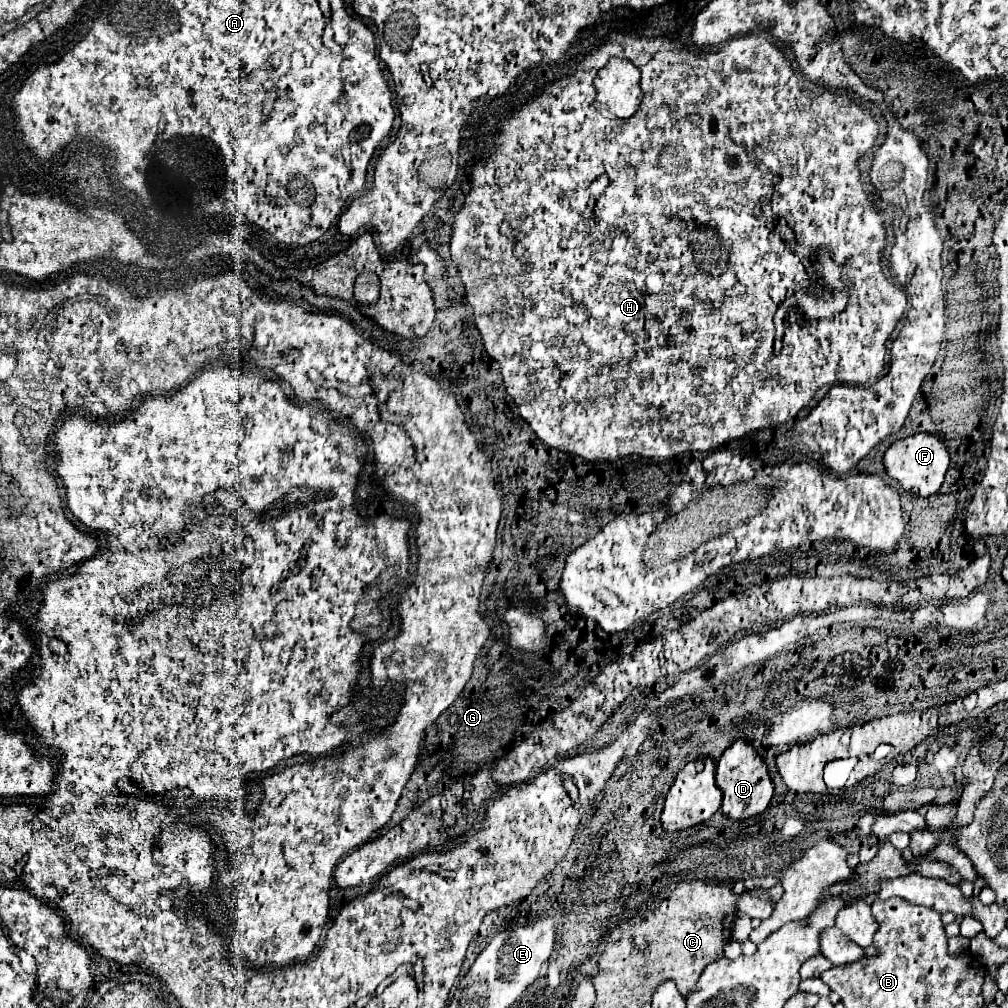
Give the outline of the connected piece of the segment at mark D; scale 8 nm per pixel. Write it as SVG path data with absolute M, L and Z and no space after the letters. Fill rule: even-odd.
M745 740L733 742L723 752L717 764L717 788L723 792L721 810L729 820L747 820L759 816L769 806L773 796L773 782L767 774L767 766Z

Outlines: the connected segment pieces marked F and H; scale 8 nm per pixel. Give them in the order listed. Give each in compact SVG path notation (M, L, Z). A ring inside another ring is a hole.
M915 434L905 440L893 442L883 456L883 466L885 466L885 472L889 474L889 478L897 480L905 492L909 490L914 495L929 498L943 484L943 476L949 468L949 454L947 454L945 444L937 436Z
M671 34L671 36L651 36L651 38L629 38L629 56L631 56L631 62L641 68L641 88L643 88L643 100L641 100L641 108L639 112L635 112L635 116L631 118L623 118L623 120L607 120L605 116L601 116L601 112L595 108L594 100L597 91L593 85L593 80L597 75L597 72L609 58L611 54L615 52L615 48L619 46L605 46L605 48L595 48L591 54L585 56L585 60L579 64L577 70L573 74L563 76L555 82L551 82L547 88L541 90L539 96L535 96L529 104L517 108L517 112L513 116L509 116L505 122L503 122L503 128L501 128L501 134L495 138L495 146L493 146L493 154L487 152L483 154L485 162L481 162L477 156L477 164L475 164L475 170L473 170L473 188L467 196L467 202L463 206L463 210L457 214L455 218L455 224L453 224L453 234L451 234L451 260L453 264L457 266L459 270L459 276L465 284L465 294L467 294L467 302L471 304L473 308L473 314L475 314L475 324L481 332L475 332L473 338L469 340L469 348L475 348L475 350L451 350L449 346L447 348L439 348L437 350L437 344L435 344L435 352L431 352L431 374L435 376L443 376L447 380L451 380L449 388L451 392L509 392L509 396L515 400L519 415L533 428L533 432L551 448L555 450L561 450L561 452L573 452L581 458L585 458L587 462L595 462L595 460L617 460L617 458L623 458L627 454L639 454L639 456L645 456L649 460L669 460L675 458L677 454L681 452L687 452L687 450L699 450L699 452L707 452L711 448L717 448L721 444L727 444L735 438L741 438L743 434L747 432L753 432L753 430L759 430L759 428L773 428L777 424L783 424L787 422L789 418L793 418L801 408L805 408L809 404L809 400L813 398L813 394L823 386L823 384L833 384L833 382L841 382L841 384L849 384L849 386L855 386L855 384L865 384L873 378L877 378L877 374L883 370L885 362L887 362L887 348L885 348L885 342L891 334L891 330L895 328L895 322L901 318L905 306L907 306L907 296L905 292L893 284L893 280L887 278L887 272L885 268L881 266L879 258L881 258L881 250L885 248L885 230L883 230L883 216L877 214L877 208L873 206L871 198L869 198L869 192L865 192L863 184L859 182L859 172L855 168L855 162L859 160L859 156L863 154L863 150L871 150L873 144L875 144L875 138L879 134L879 126L875 122L875 118L861 106L857 106L851 98L845 98L837 92L821 92L821 94L815 94L813 90L805 88L803 82L801 82L801 76L797 76L793 70L791 70L791 60L785 56L785 52L777 46L773 46L773 42L769 38L761 38L761 36L745 36L745 38L735 38L731 40L729 44L721 44L717 48L717 52L705 52L705 54L695 54L695 52L689 52L685 50L685 46L679 42L677 34ZM605 168L608 172L607 175L611 180L607 192L595 202L595 216L593 220L587 220L583 218L583 210L587 208L587 182L593 182L599 178L599 174L605 172ZM773 182L773 210L769 206L769 200L767 200L767 190ZM775 222L787 222L787 226L791 228L793 232L793 238L795 238L795 244L803 246L803 248L811 248L811 256L817 256L817 252L821 250L829 250L831 252L831 260L835 262L835 266L841 268L841 276L847 280L847 288L849 288L849 302L845 306L843 312L831 316L831 318L821 318L821 320L809 320L805 316L805 312L797 306L791 308L791 312L785 316L785 334L783 334L783 348L781 348L781 354L775 356L773 354L773 340L775 340L775 328L773 328L773 316L775 316L775 306L791 292L799 290L801 286L807 284L807 274L805 274L805 268L807 268L807 260L805 264L799 262L797 256L793 256L789 250L787 250L787 244L785 244L785 238L775 234L773 232L773 226L777 224Z

